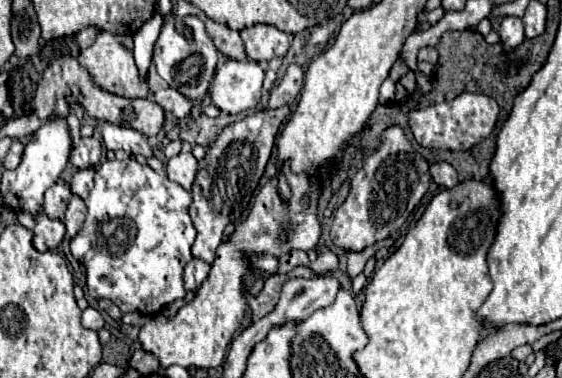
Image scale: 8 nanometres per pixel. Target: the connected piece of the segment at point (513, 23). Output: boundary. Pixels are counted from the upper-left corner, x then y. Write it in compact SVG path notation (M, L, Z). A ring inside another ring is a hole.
M505 17L501 21L499 35L501 35L501 41L503 41L505 49L515 49L515 45L521 45L523 39L525 39L521 19L519 17Z

